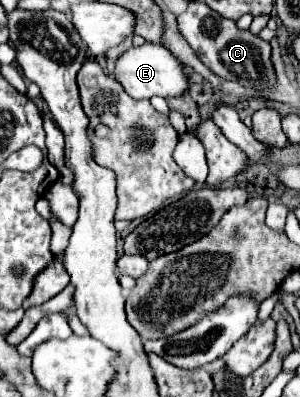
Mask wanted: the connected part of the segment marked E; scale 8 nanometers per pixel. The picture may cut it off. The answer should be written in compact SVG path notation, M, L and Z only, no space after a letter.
M149 42L139 48L131 48L123 56L119 56L115 64L115 78L119 84L123 84L127 94L131 94L137 100L151 96L161 96L161 98L183 96L185 92L189 92L191 86L189 76L183 72L183 64L165 46Z

